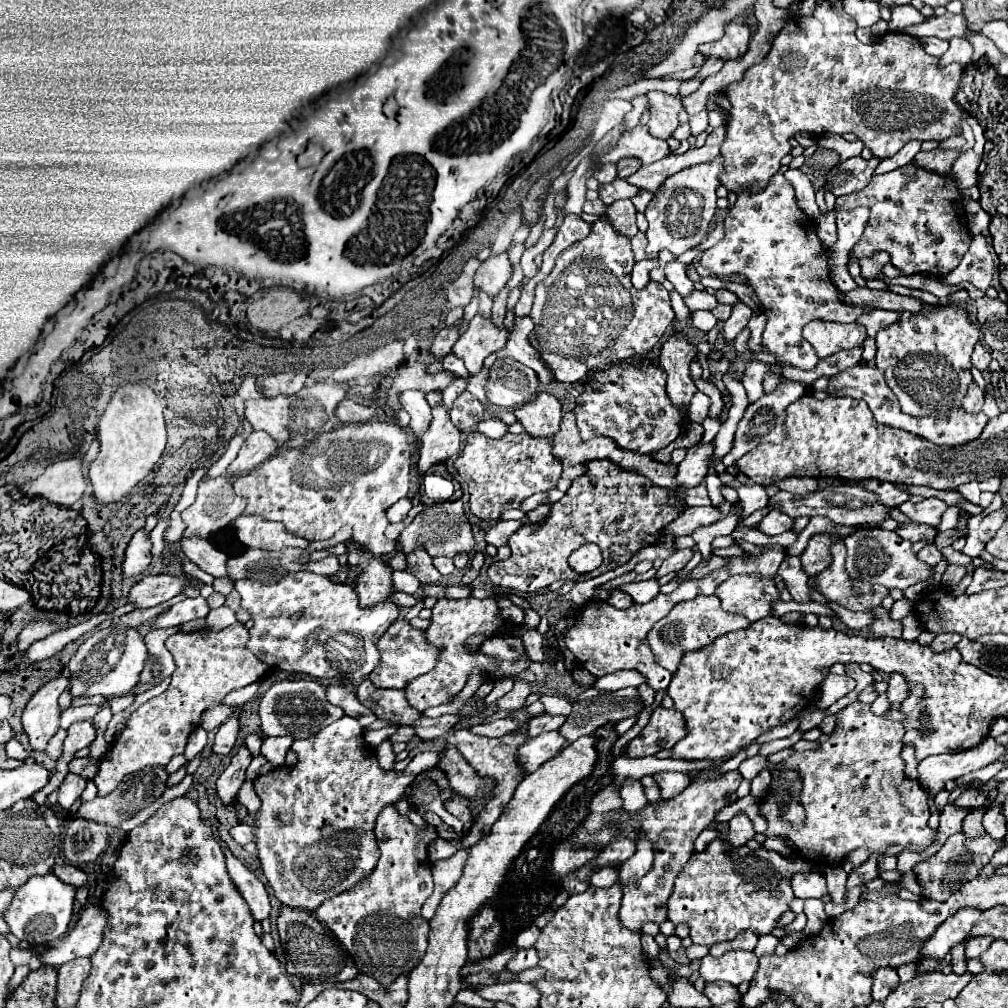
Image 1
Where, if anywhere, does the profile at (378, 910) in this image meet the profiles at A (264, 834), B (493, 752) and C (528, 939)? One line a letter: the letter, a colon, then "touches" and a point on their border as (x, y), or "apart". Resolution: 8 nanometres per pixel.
A: touches (374, 866)
B: touches (428, 849)
C: apart

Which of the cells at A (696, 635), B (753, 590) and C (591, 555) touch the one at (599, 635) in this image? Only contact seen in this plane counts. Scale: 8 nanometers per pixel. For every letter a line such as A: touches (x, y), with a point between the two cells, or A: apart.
A: touches (658, 620)
B: touches (742, 574)
C: apart

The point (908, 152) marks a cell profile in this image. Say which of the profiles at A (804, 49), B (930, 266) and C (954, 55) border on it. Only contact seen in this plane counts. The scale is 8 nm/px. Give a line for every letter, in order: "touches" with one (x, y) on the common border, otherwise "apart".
A: touches (901, 147)
B: touches (894, 169)
C: apart

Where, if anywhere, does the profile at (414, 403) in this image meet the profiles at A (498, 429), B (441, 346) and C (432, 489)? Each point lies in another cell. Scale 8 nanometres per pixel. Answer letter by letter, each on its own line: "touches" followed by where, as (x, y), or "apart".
A: apart
B: apart
C: apart

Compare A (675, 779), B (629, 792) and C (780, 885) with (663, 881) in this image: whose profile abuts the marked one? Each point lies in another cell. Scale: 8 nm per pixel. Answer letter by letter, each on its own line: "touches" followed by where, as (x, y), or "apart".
A: touches (679, 793)
B: touches (635, 813)
C: touches (674, 883)

